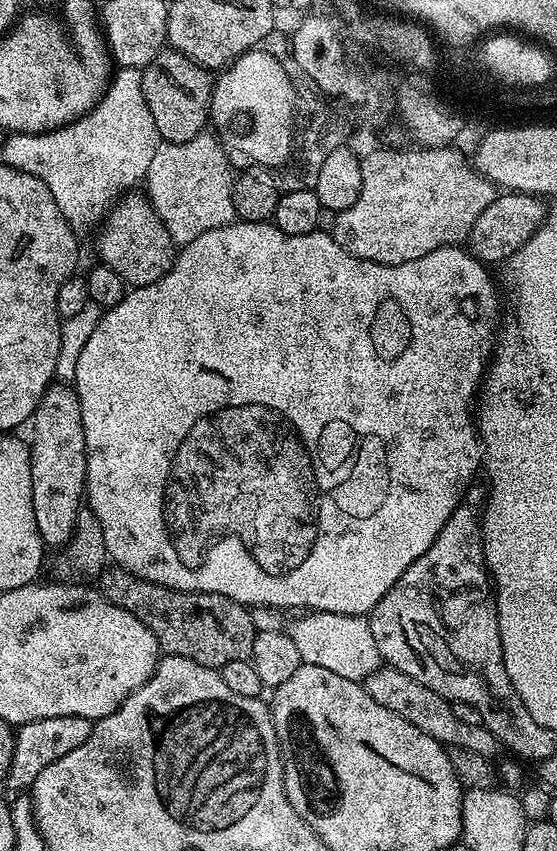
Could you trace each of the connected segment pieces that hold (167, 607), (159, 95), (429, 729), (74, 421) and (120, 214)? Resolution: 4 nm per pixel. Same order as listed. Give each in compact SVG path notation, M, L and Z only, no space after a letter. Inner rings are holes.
M109 566L98 578L98 591L114 606L122 606L134 614L154 634L161 653L178 658L190 658L190 662L198 662L198 666L220 669L226 662L242 662L251 660L254 650L256 627L252 621L249 605L234 602L234 598L226 598L217 592L180 592L176 588L167 588L135 576L124 568Z
M161 50L148 65L143 67L138 76L138 83L146 98L146 106L150 106L154 126L158 126L161 141L174 144L189 142L190 139L205 131L204 123L208 124L210 120L214 85L214 76L209 69L198 66L181 52Z
M382 666L377 672L366 677L362 683L364 689L370 694L370 698L378 702L378 706L386 706L386 710L394 710L398 718L406 718L410 726L418 726L422 734L430 734L430 738L434 738L445 748L462 746L462 750L474 750L474 754L482 754L489 758L501 755L499 752L502 752L502 746L498 738L490 734L490 730L486 730L479 722L471 724L470 721L456 716L457 709L449 701L434 694L430 686L422 686L422 682L414 682L410 674L402 674L402 670Z
M59 382L53 383L46 391L42 402L38 404L30 421L32 428L32 440L30 439L30 451L32 453L32 465L30 466L30 482L32 483L32 501L34 502L34 522L38 522L38 534L43 538L49 549L63 549L76 528L76 519L82 505L86 500L86 462L88 451L86 450L86 434L82 426L82 406L80 399L76 397L75 387Z
M136 194L125 195L108 213L99 229L100 237L96 240L96 248L100 251L99 263L110 266L110 270L114 270L114 274L118 274L118 278L122 278L129 289L150 286L154 282L158 282L158 278L162 278L171 270L178 251L178 246L170 238L166 226L162 226L162 220L153 210L147 195L132 195Z

